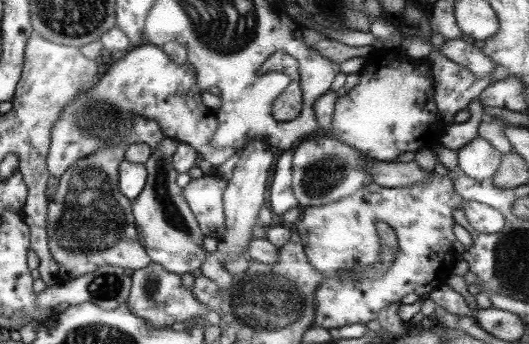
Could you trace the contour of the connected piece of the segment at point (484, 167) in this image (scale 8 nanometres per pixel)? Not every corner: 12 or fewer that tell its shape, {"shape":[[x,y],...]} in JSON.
{"shape":[[479,135],[456,152],[457,170],[477,181],[502,155]]}

